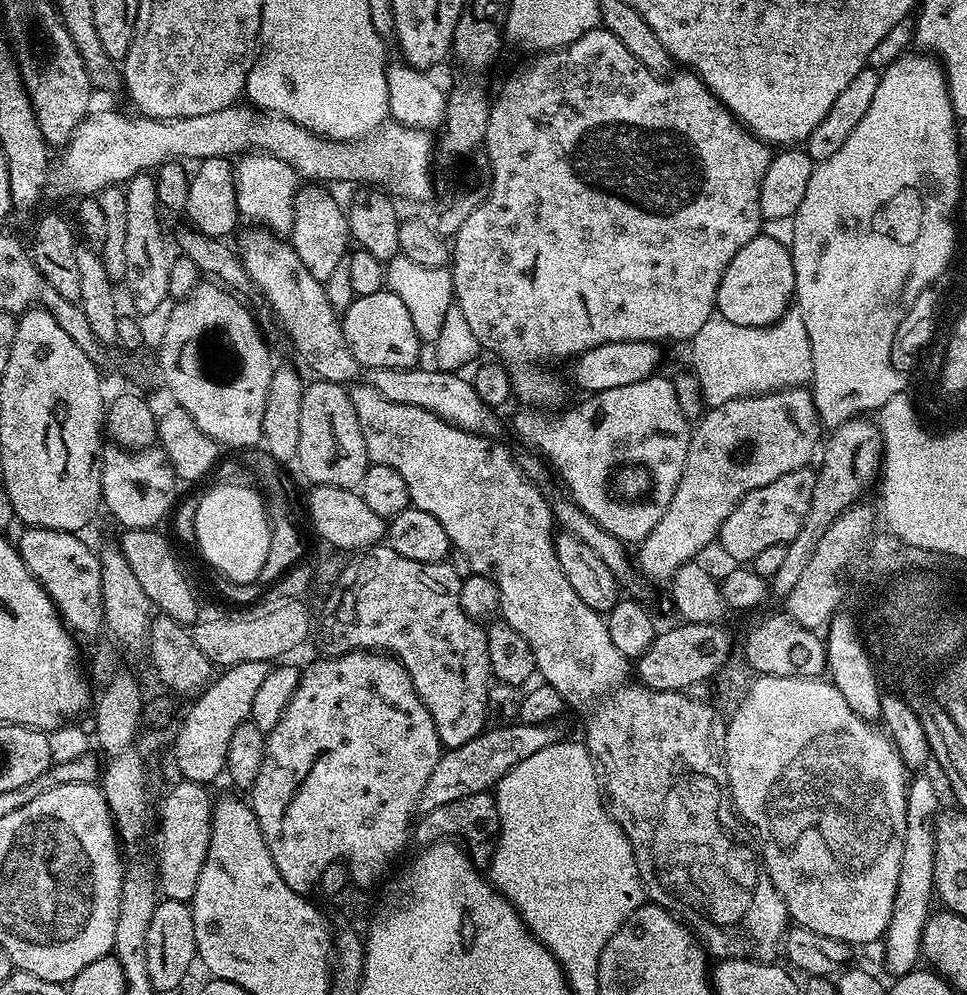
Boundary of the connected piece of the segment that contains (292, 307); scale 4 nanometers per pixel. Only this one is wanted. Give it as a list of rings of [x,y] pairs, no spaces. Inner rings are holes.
[[[248,226],[248,229],[244,233],[242,232],[234,240],[236,255],[240,257],[240,265],[246,270],[248,279],[254,288],[257,288],[264,295],[265,302],[272,307],[277,322],[284,327],[289,342],[296,347],[301,362],[313,372],[311,375],[315,379],[351,386],[361,379],[360,375],[364,375],[362,376],[363,383],[371,386],[378,394],[382,394],[384,400],[402,406],[418,406],[422,410],[434,414],[439,420],[444,420],[448,424],[453,424],[455,428],[461,428],[467,432],[475,432],[489,438],[498,437],[496,435],[500,432],[500,420],[496,416],[499,415],[484,405],[482,398],[478,398],[478,390],[474,390],[471,379],[464,377],[463,380],[460,377],[463,375],[456,372],[446,372],[435,366],[429,366],[429,368],[423,368],[423,366],[414,368],[365,368],[362,372],[354,354],[350,354],[350,346],[344,338],[341,325],[339,323],[328,324],[328,319],[334,316],[334,309],[326,302],[323,283],[316,280],[314,274],[310,274],[310,270],[306,270],[306,266],[302,266],[302,258],[298,258],[298,254],[292,248],[291,243],[287,239],[281,238],[277,233],[268,231],[263,226]]]

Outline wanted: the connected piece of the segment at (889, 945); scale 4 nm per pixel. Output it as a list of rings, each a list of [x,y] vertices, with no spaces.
[[[924,774],[917,776],[920,777],[913,784],[911,781],[906,788],[906,834],[898,870],[898,890],[894,894],[894,910],[890,910],[890,922],[882,937],[884,968],[892,978],[904,976],[919,965],[916,963],[921,963],[922,930],[934,908],[934,821],[941,811],[940,796]]]

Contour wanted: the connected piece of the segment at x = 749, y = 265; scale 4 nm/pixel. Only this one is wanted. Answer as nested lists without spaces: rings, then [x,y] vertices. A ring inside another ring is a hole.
[[[763,234],[754,237],[726,266],[718,286],[715,311],[734,326],[765,328],[784,317],[796,294],[794,262],[790,248]]]

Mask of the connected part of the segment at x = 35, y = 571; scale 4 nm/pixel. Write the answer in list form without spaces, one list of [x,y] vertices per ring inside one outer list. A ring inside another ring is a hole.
[[[49,528],[23,529],[18,547],[22,562],[30,574],[44,587],[52,600],[65,628],[80,636],[99,637],[104,628],[104,607],[102,606],[102,578],[100,577],[99,555],[75,532],[59,532]]]

